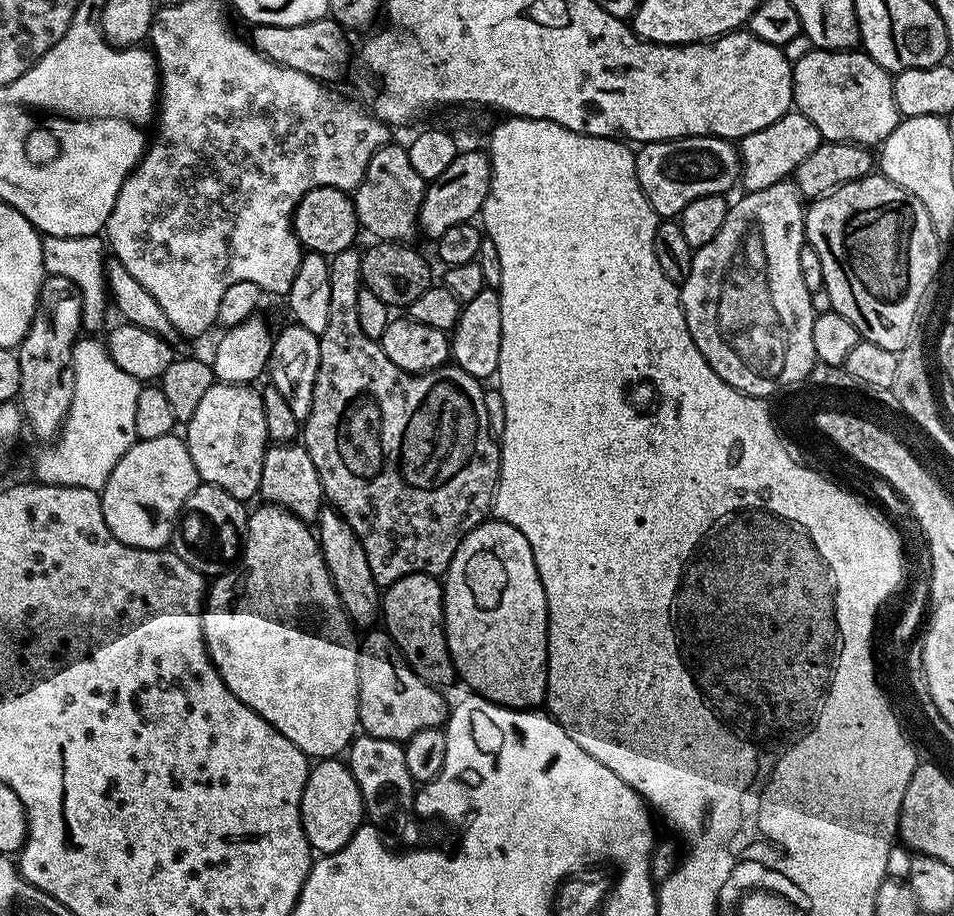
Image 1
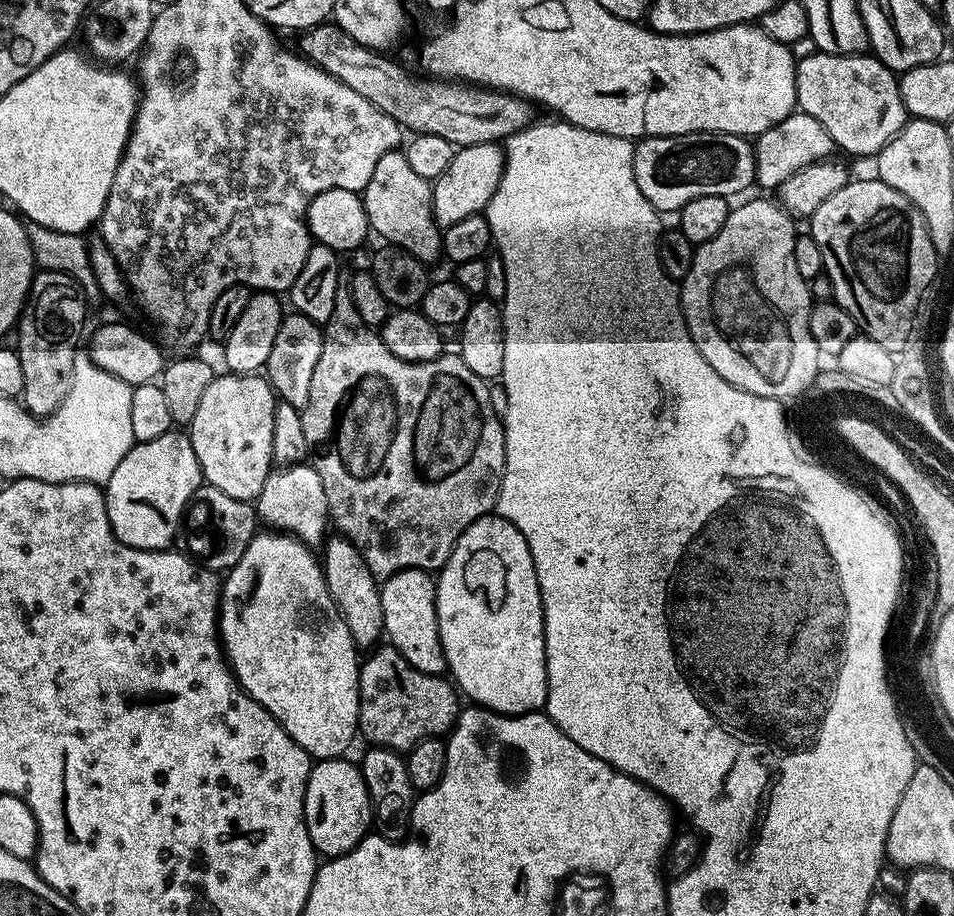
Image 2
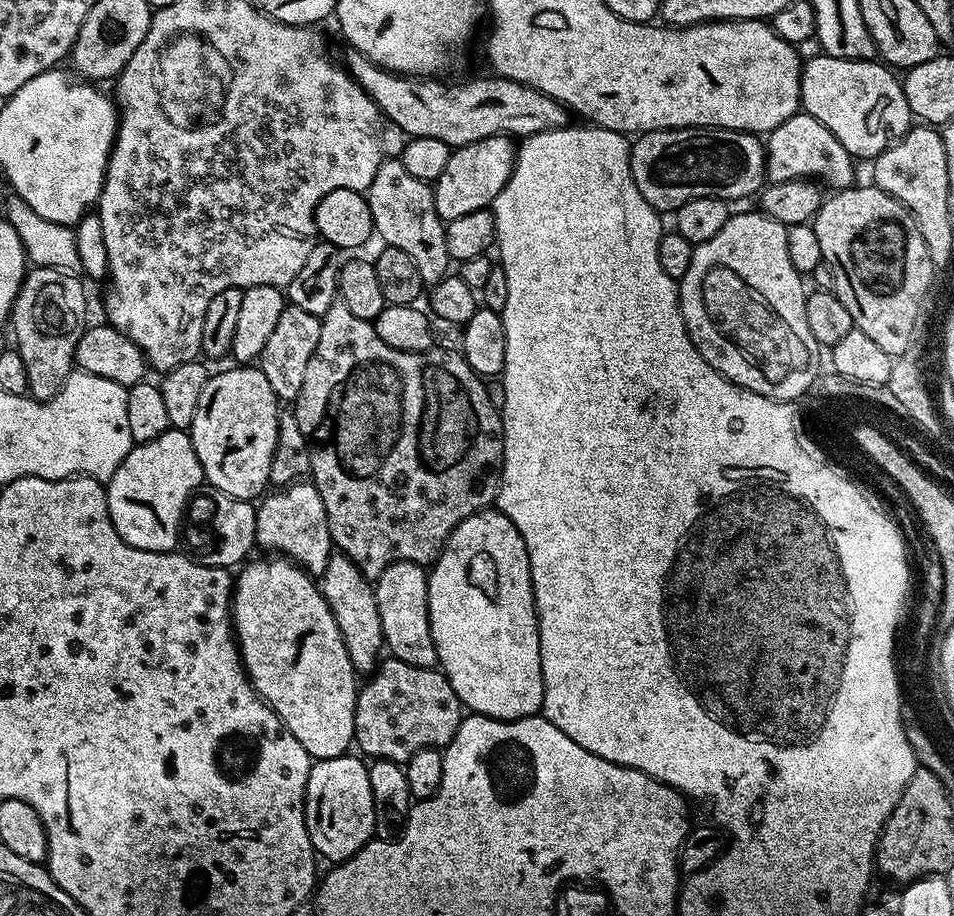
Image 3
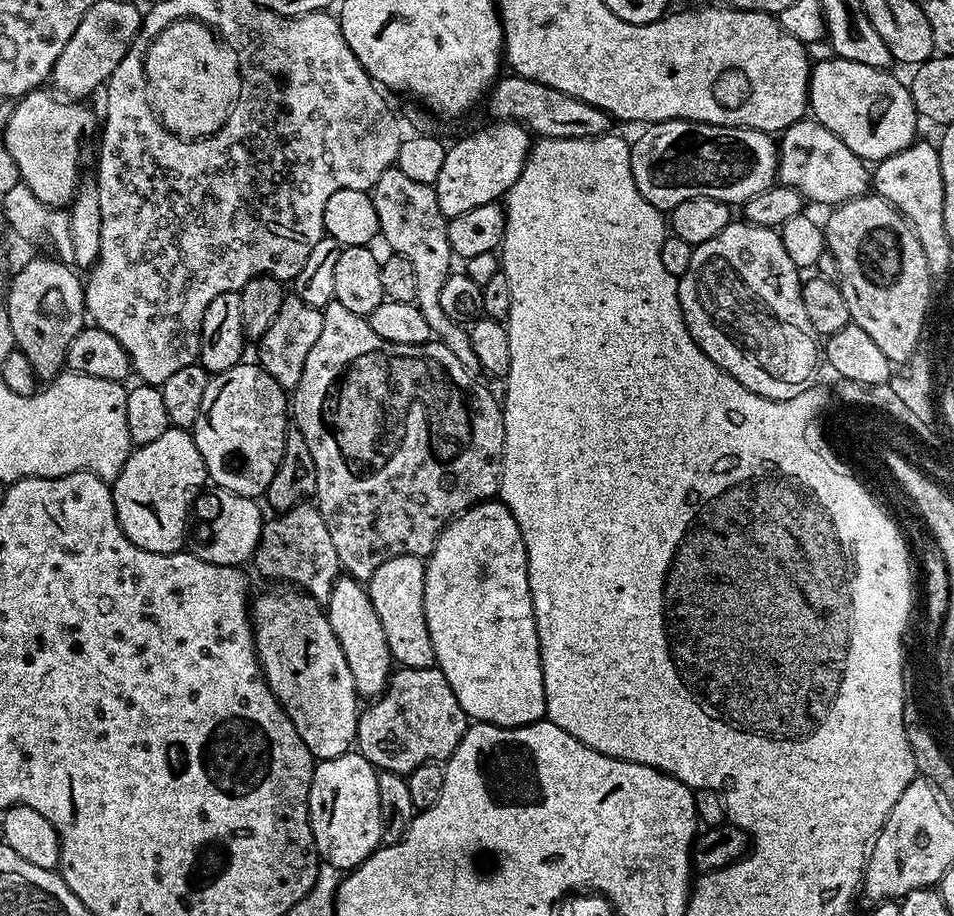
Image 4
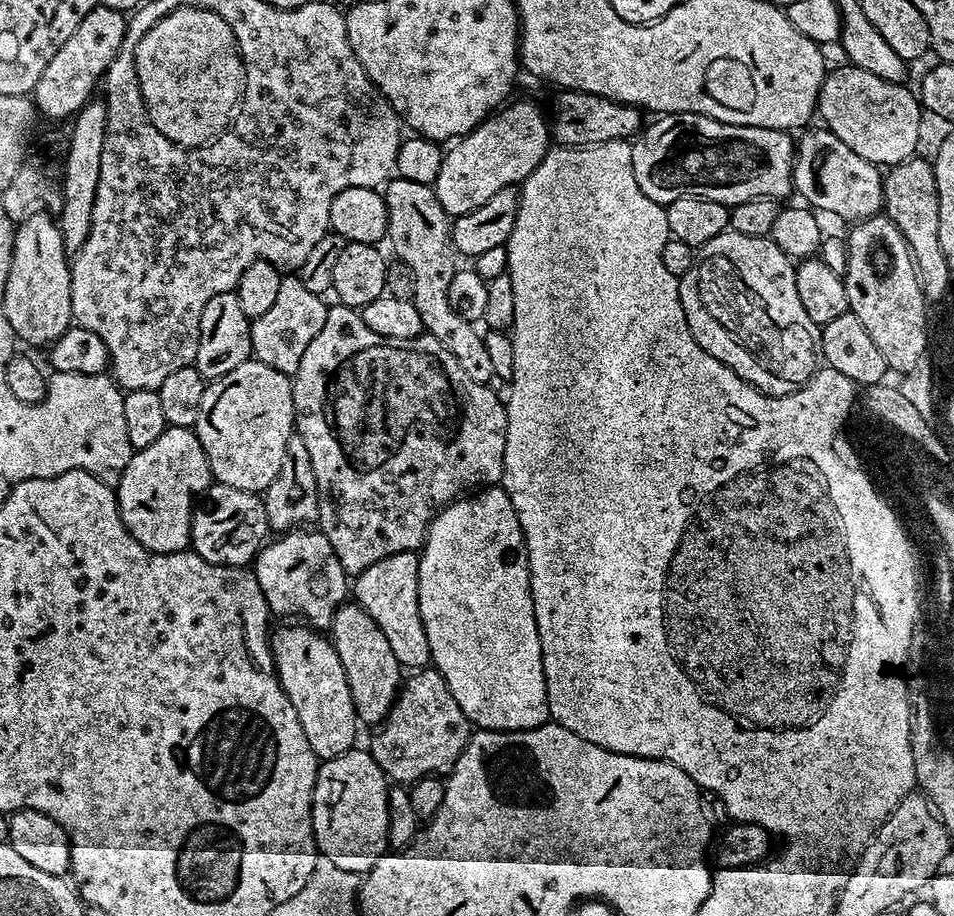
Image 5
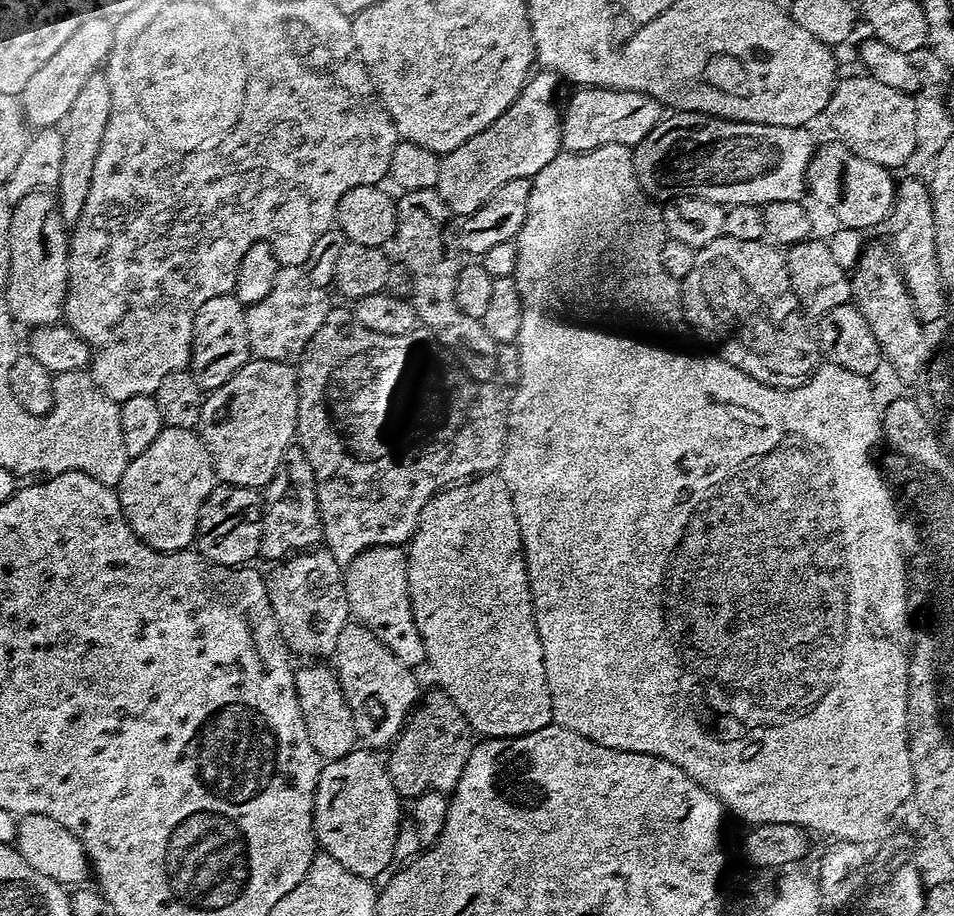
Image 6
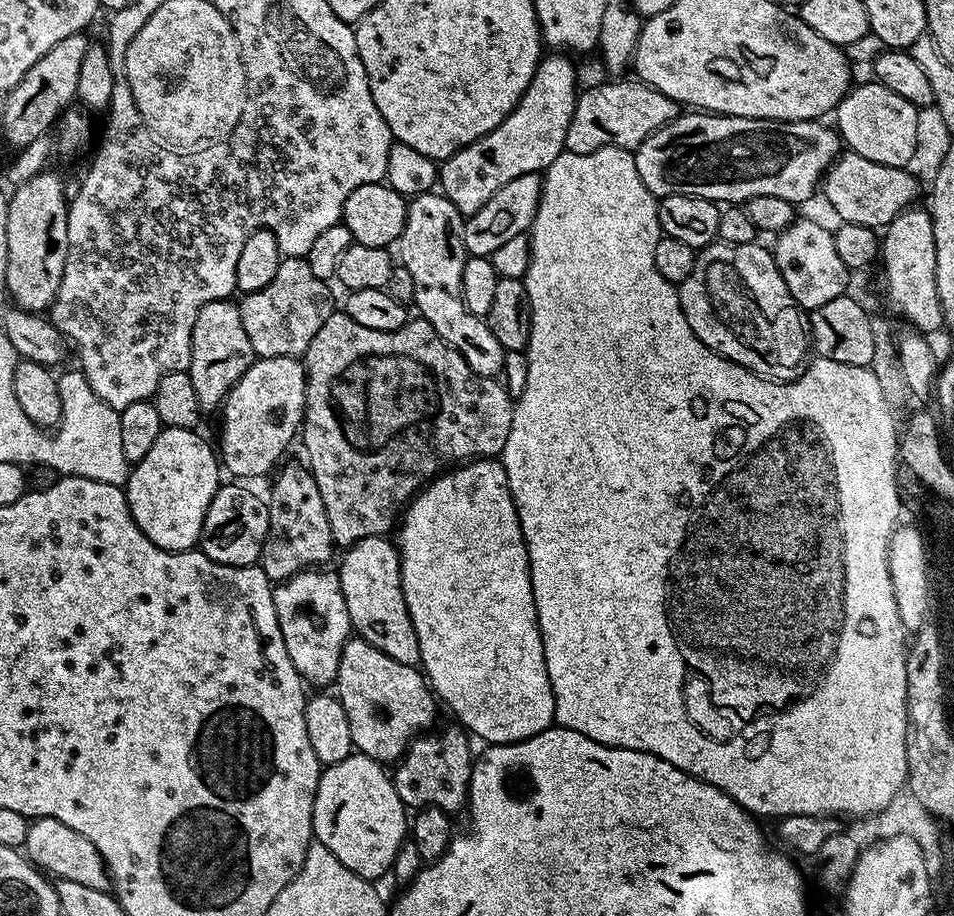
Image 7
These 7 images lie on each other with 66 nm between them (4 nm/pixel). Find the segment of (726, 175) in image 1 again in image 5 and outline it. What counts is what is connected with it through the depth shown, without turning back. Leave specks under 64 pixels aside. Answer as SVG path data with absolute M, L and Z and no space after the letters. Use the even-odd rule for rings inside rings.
M670 112L657 115L653 120L656 121L631 141L634 178L646 198L666 206L674 202L674 198L701 196L731 206L763 196L783 201L784 196L793 195L794 140L785 129L727 124L693 112Z

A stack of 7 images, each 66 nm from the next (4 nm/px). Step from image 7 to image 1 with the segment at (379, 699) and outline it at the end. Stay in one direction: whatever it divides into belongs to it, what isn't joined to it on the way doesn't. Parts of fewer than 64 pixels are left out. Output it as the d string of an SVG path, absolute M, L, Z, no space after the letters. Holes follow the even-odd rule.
M331 506L321 507L319 524L320 553L324 556L332 584L336 587L340 605L352 618L379 617L382 612L382 590L374 582L374 574L370 574L370 562L366 562L366 550L362 550L362 542L358 542L358 534L354 534L354 530L342 518L342 514Z

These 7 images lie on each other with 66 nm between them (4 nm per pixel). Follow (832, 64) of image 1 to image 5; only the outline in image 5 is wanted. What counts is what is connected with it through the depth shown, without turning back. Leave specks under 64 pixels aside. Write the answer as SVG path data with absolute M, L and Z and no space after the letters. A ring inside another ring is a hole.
M851 66L836 68L824 77L820 88L818 116L823 123L854 154L862 154L866 162L877 166L901 164L917 155L916 147L920 144L920 112L922 105L917 93L904 84L886 82L862 70Z

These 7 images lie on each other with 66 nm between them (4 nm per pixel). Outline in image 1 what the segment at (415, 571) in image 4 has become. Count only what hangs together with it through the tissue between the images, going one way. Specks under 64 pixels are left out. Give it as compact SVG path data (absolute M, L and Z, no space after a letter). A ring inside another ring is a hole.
M406 574L406 578L398 578L389 588L382 592L382 620L385 620L386 631L392 637L401 656L408 661L423 680L433 686L448 684L454 677L454 665L448 650L448 642L444 635L444 589L441 581L426 574Z

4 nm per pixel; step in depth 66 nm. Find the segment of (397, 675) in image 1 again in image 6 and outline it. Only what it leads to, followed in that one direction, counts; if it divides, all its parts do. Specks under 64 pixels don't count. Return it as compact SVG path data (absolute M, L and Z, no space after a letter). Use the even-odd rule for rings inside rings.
M435 691L423 693L422 699L412 709L408 719L404 721L400 735L392 741L386 752L388 773L397 792L404 798L415 798L427 792L450 794L458 786L458 782L462 778L462 770L466 770L466 762L472 753L474 733L470 722L462 714L462 710L458 710L458 706L454 706L454 702L444 691Z

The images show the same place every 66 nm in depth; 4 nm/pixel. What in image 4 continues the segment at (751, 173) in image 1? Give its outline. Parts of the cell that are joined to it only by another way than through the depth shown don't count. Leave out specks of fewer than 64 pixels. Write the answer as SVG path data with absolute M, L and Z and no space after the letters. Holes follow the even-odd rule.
M814 118L794 122L778 136L776 174L779 183L798 190L805 201L835 206L865 195L870 188L869 165L842 138Z

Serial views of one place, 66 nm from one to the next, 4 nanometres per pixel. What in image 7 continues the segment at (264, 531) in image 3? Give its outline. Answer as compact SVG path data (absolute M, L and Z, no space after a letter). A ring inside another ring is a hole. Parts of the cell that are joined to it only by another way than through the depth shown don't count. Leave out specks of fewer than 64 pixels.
M309 570L299 572L288 580L281 580L273 587L274 610L278 614L278 626L282 630L282 638L286 642L286 654L290 654L290 662L298 670L301 680L309 685L317 684L317 689L324 690L335 685L338 678L338 666L342 658L344 644L353 635L350 614L346 610L346 598L342 594L339 575L335 571Z

